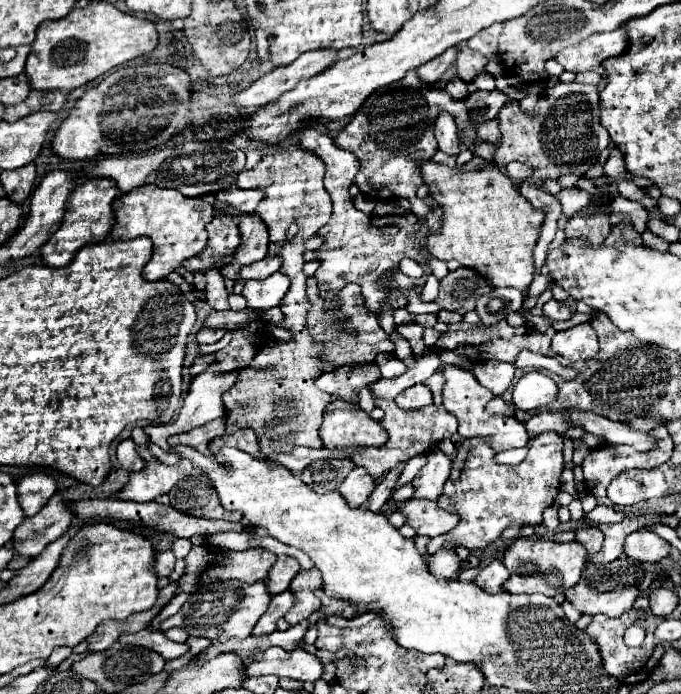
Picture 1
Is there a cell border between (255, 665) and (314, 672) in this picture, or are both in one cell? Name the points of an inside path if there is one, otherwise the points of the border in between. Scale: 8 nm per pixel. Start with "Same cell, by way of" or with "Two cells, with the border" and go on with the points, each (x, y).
Same cell, by way of (285, 664)

